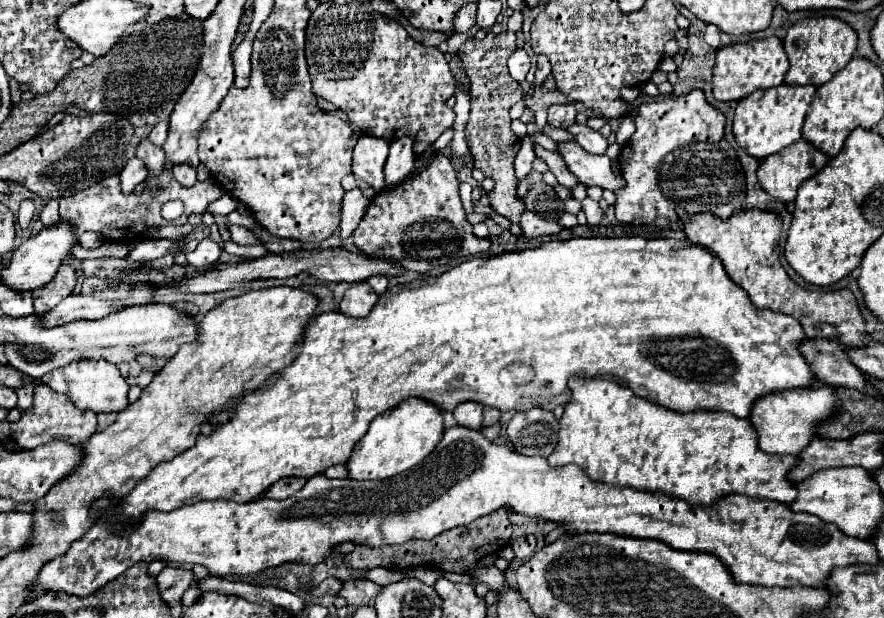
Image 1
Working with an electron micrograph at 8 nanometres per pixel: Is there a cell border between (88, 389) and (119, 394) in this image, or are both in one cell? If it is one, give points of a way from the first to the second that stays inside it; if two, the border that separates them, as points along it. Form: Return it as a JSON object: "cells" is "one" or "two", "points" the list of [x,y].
{"cells":"one","points":[[103,390]]}

